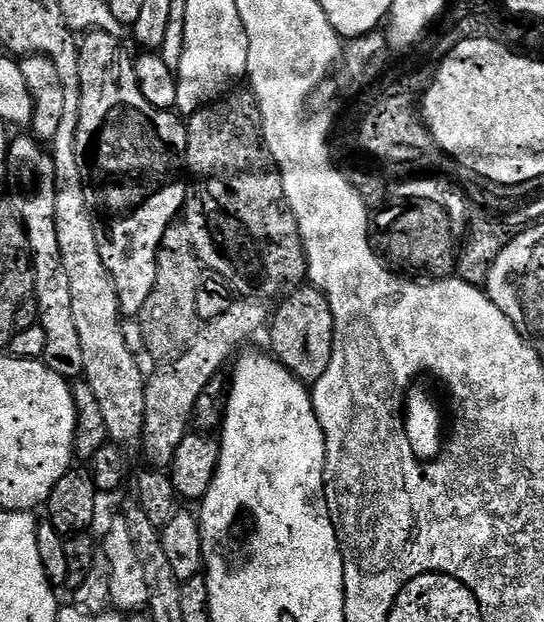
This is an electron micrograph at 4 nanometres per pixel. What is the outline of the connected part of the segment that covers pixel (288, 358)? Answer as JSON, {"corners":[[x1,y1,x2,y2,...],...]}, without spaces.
{"corners":[[302,285,291,290,281,303,282,308,278,312,276,310,273,312,272,322,268,327,271,347,269,350,297,379,312,385,317,379,324,377,324,369,328,369,328,361,332,361,334,344,332,309,325,295,313,285]]}

